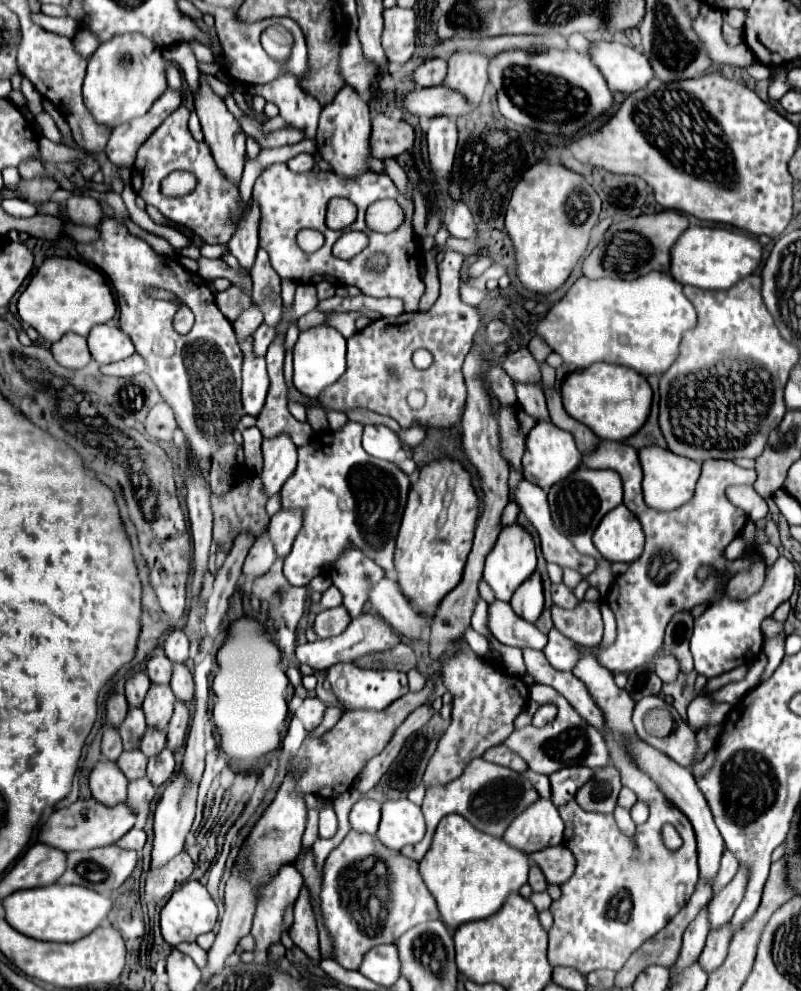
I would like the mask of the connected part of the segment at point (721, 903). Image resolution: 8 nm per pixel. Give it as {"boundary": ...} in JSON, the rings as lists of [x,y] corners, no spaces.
{"boundary":[[[739,868],[737,876],[727,884],[727,888],[719,890],[707,906],[709,930],[721,928],[723,924],[727,924],[731,920],[735,908],[739,906],[739,902],[743,898],[745,886],[747,886],[747,872],[745,872],[745,868]]]}

